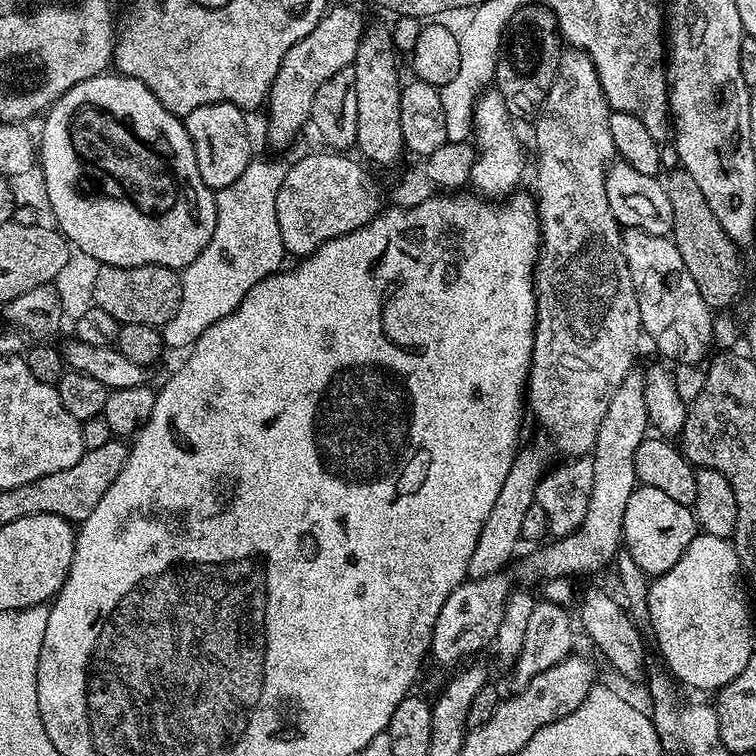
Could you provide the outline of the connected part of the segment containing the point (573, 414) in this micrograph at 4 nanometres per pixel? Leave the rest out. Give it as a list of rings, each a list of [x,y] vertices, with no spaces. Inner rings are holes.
[[[569,47],[561,51],[558,70],[554,78],[554,86],[550,86],[550,94],[546,94],[543,106],[540,107],[536,120],[536,214],[540,217],[540,253],[532,273],[532,285],[536,288],[536,329],[534,330],[534,350],[532,351],[532,369],[528,372],[528,387],[526,389],[526,404],[536,415],[538,423],[544,427],[546,435],[552,439],[552,444],[561,452],[564,458],[580,458],[591,453],[596,447],[598,426],[602,426],[602,418],[606,418],[606,410],[610,406],[610,398],[614,398],[614,390],[622,386],[622,378],[633,371],[636,360],[636,347],[642,341],[642,329],[639,314],[638,298],[635,294],[634,282],[631,281],[630,269],[627,266],[626,255],[623,254],[621,225],[611,213],[610,204],[606,198],[606,178],[609,165],[616,156],[616,147],[610,138],[610,109],[608,100],[600,85],[594,62],[585,52]]]

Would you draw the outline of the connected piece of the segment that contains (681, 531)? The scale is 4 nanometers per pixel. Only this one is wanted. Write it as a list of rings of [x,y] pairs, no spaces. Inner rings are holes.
[[[638,486],[630,494],[630,502],[626,502],[622,544],[648,578],[658,577],[670,570],[697,535],[698,525],[689,505],[674,502],[670,494],[654,490],[654,486]]]

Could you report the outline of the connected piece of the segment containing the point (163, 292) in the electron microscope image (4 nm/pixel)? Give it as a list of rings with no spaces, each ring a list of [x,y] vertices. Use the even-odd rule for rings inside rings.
[[[109,264],[99,265],[95,269],[97,278],[94,281],[93,302],[95,307],[106,310],[110,318],[114,318],[122,324],[154,324],[163,326],[178,311],[182,301],[181,273],[175,268],[147,264],[146,266],[110,266]]]

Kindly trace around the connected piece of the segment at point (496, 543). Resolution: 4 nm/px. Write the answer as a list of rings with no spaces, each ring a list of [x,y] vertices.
[[[521,451],[516,461],[510,466],[510,474],[506,474],[506,482],[502,482],[502,490],[490,510],[490,518],[486,518],[486,526],[482,526],[482,534],[478,534],[478,546],[474,546],[474,554],[470,554],[469,577],[473,580],[486,578],[490,574],[501,571],[504,563],[512,556],[516,544],[521,543],[522,521],[526,510],[536,503],[536,488],[540,478],[546,471],[546,465],[540,461],[536,452]]]

